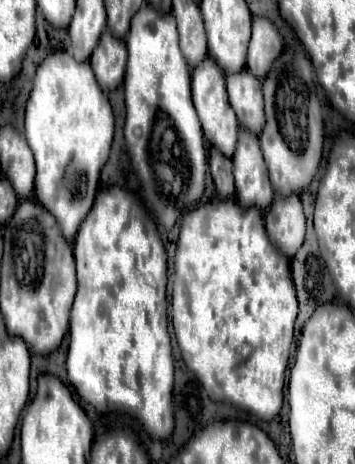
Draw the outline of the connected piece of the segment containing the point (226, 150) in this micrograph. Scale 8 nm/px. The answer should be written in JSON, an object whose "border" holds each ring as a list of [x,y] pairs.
{"border":[[[205,56],[205,62],[201,62],[201,66],[197,66],[197,70],[193,70],[191,90],[193,90],[193,104],[197,108],[205,138],[209,140],[211,146],[219,148],[221,154],[233,156],[239,122],[237,122],[237,116],[233,114],[233,108],[229,106],[229,98],[225,94],[225,72],[221,70],[221,66],[217,66],[217,62],[213,62],[213,58]]]}

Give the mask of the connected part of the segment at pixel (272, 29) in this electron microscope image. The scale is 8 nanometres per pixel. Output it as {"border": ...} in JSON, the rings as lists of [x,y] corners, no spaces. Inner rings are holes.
{"border":[[[265,16],[255,18],[253,20],[253,36],[249,42],[247,68],[257,78],[265,78],[269,66],[273,64],[273,58],[277,58],[281,48],[283,48],[283,38],[281,38],[277,26]]]}

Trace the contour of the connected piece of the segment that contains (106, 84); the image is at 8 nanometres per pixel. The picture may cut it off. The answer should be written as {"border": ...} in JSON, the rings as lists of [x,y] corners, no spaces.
{"border":[[[109,32],[101,34],[101,42],[97,42],[97,48],[91,54],[91,66],[99,86],[105,92],[115,90],[125,76],[125,66],[127,66],[125,42],[113,38],[113,34]]]}

